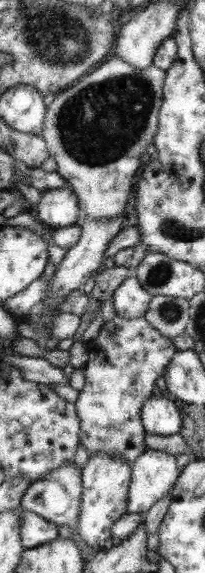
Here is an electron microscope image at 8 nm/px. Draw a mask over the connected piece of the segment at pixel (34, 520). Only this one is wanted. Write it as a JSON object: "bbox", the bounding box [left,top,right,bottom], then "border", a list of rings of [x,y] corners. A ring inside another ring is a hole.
{"bbox":[20,511,57,549],"border":[[[21,511],[20,539],[23,549],[42,545],[57,537],[57,526],[42,519],[34,512]]]}

